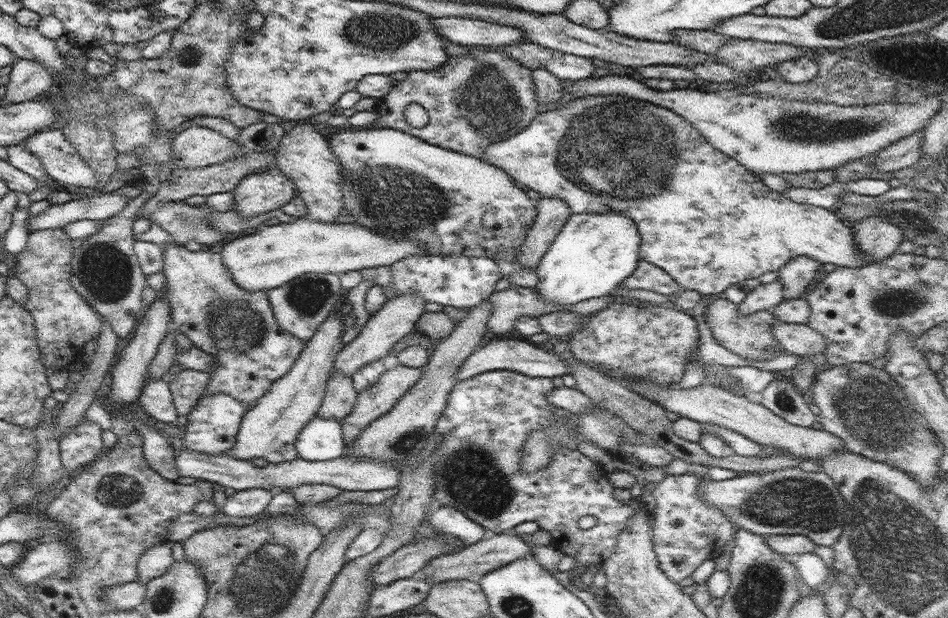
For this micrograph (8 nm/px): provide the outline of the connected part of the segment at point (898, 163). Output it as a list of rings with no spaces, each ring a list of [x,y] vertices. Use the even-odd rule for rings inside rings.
[[[923,130],[918,133],[912,134],[910,137],[904,138],[883,150],[876,153],[873,168],[879,173],[894,173],[902,169],[916,166],[922,152],[919,150],[922,145]]]

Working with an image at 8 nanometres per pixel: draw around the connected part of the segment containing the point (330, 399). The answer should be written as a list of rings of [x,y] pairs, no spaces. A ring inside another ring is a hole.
[[[331,374],[318,418],[336,418],[340,421],[350,414],[357,401],[358,392],[353,388],[353,378],[344,374]]]

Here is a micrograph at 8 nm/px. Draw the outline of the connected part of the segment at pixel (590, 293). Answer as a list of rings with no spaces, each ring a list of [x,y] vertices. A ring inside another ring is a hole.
[[[610,210],[608,214],[586,212],[570,215],[535,268],[538,296],[546,304],[560,306],[611,296],[615,288],[638,266],[639,243],[638,226],[624,214]]]

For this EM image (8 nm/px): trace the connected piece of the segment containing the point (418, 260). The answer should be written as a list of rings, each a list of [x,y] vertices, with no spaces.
[[[417,255],[402,258],[390,266],[391,275],[397,294],[420,294],[427,302],[436,302],[445,306],[455,306],[456,308],[472,309],[478,306],[482,300],[495,291],[496,282],[502,278],[496,260],[486,257],[474,256],[442,256],[442,255]]]

